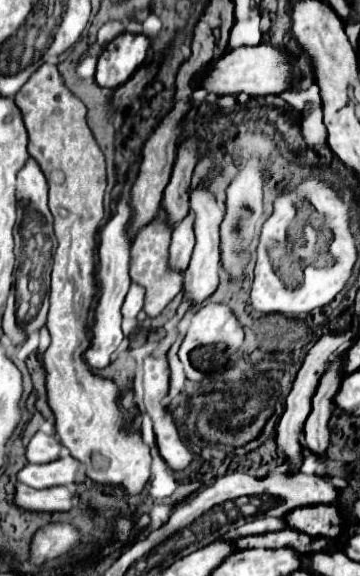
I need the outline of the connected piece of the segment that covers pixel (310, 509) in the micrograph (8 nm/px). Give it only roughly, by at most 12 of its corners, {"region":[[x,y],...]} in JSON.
{"region":[[331,504],[295,508],[283,520],[313,538],[337,538],[343,522]]}

